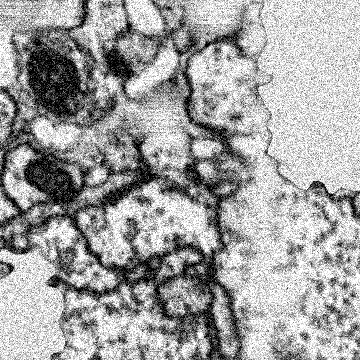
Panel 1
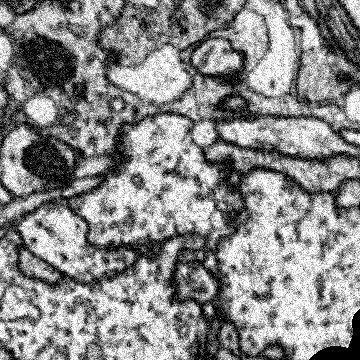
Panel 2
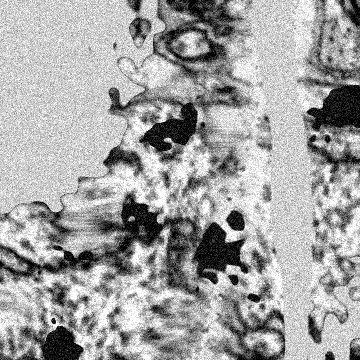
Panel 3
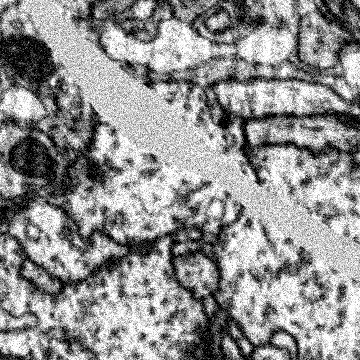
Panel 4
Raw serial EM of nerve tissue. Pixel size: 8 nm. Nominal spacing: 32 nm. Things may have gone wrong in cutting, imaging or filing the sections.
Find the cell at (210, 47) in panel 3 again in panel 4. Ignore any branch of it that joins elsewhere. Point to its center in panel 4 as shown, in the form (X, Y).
(221, 21)

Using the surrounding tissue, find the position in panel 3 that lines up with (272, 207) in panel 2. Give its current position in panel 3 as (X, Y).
(255, 179)

